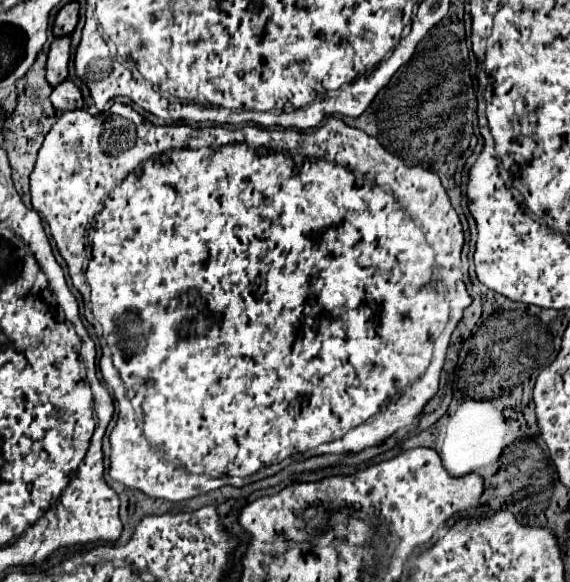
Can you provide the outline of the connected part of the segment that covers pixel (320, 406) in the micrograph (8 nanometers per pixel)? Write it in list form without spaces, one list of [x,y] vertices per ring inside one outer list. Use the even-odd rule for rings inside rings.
[[[112,103],[108,111],[102,111],[98,115],[90,115],[84,109],[64,111],[58,117],[58,121],[52,125],[52,129],[48,131],[38,151],[38,159],[30,175],[30,195],[32,195],[32,209],[46,219],[50,235],[56,241],[56,247],[60,255],[64,257],[66,265],[74,267],[74,261],[80,261],[82,267],[86,267],[88,263],[86,279],[92,287],[92,313],[96,321],[102,325],[106,345],[112,349],[112,353],[104,353],[104,357],[100,359],[102,361],[100,373],[104,377],[104,383],[112,387],[114,399],[118,403],[118,421],[110,433],[110,447],[112,447],[110,477],[150,497],[160,497],[168,501],[192,499],[196,495],[208,493],[222,485],[234,485],[234,479],[228,475],[246,477],[256,473],[262,467],[257,472],[257,479],[263,479],[275,475],[293,461],[302,461],[320,453],[360,451],[364,447],[384,441],[396,429],[410,425],[412,419],[428,403],[428,399],[436,395],[440,369],[444,365],[446,349],[450,343],[450,333],[460,321],[462,311],[472,303],[466,285],[462,281],[462,269],[460,269],[460,251],[465,242],[464,231],[462,231],[458,213],[454,211],[450,197],[446,195],[440,183],[440,177],[422,167],[406,167],[402,159],[388,153],[378,143],[378,139],[366,135],[364,131],[356,127],[346,125],[344,121],[336,117],[330,117],[316,131],[304,133],[294,129],[262,129],[254,125],[248,125],[244,129],[226,129],[226,127],[196,129],[186,123],[154,125],[146,117],[142,117],[138,111],[134,111],[134,107],[124,103]],[[328,161],[334,161],[340,165],[332,165]],[[148,267],[152,267],[152,283],[144,283],[144,271],[148,271]],[[158,283],[170,285],[172,297],[160,299]],[[400,389],[404,391],[398,395],[398,399],[394,403],[386,403]],[[380,403],[384,405],[384,411],[378,411]]]

